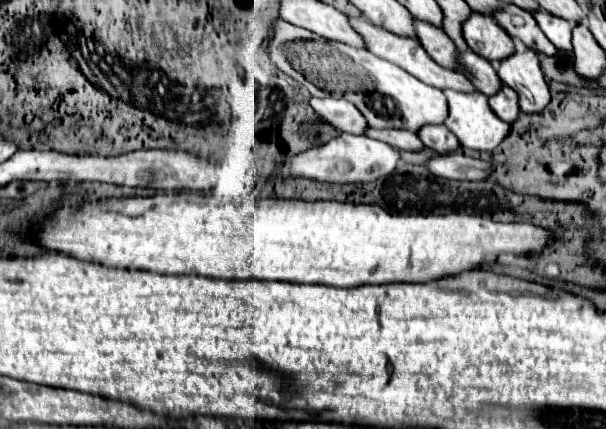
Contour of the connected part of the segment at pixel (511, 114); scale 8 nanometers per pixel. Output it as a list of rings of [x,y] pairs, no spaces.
[[[503,86],[495,96],[491,96],[489,106],[503,122],[509,122],[509,124],[513,124],[521,114],[519,98],[509,86]]]

